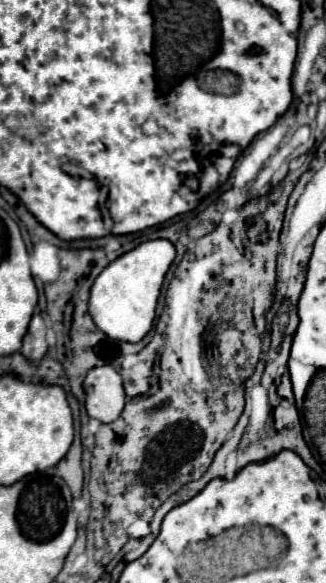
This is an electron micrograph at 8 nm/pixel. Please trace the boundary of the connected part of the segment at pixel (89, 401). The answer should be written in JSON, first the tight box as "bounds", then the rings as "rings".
{"bounds":[84,366,126,422],"rings":[[[110,366],[92,368],[84,380],[86,390],[86,412],[90,418],[96,418],[100,422],[114,422],[126,402],[122,378],[120,374]]]}

